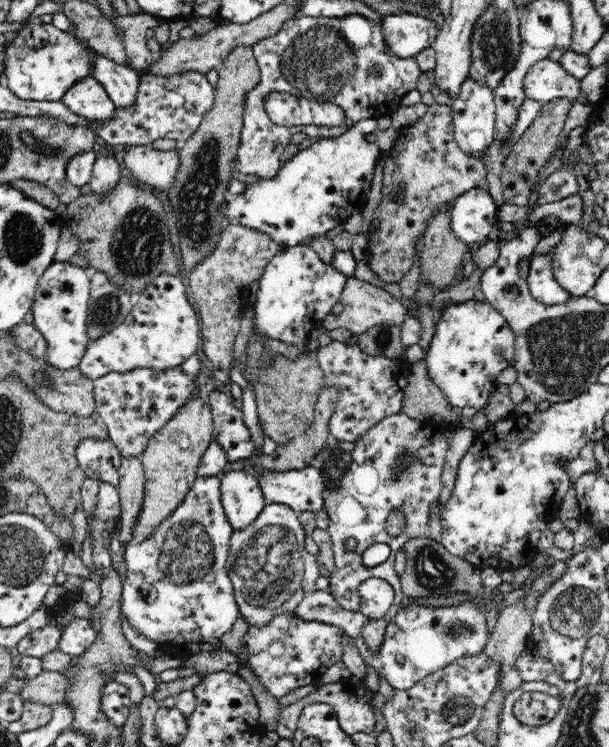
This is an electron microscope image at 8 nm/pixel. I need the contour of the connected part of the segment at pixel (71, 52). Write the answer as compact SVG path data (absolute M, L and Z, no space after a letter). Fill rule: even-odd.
M35 21L22 26L3 48L2 82L24 101L60 101L74 82L89 75L92 56L86 45L80 45L76 37L60 31L52 24Z

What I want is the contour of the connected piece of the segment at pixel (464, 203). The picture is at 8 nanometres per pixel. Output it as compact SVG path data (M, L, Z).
M476 187L464 192L452 204L452 229L466 243L487 239L496 226L499 206L488 188Z

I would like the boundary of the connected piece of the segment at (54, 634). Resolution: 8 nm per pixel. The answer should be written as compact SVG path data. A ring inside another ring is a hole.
M44 626L34 630L18 641L17 650L21 656L34 656L41 659L42 656L57 648L63 628L59 626Z

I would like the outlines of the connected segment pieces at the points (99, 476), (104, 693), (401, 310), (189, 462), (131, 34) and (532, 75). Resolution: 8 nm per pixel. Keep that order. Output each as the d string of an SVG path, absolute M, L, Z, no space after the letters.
M86 437L75 448L78 465L88 479L104 481L119 489L122 453L108 437Z
M108 681L100 691L101 713L114 726L123 727L130 718L130 708L128 689L115 681Z
M352 276L346 280L340 300L343 304L343 310L339 314L327 314L320 322L320 326L330 330L342 328L342 330L348 330L357 335L364 334L366 330L370 330L370 328L374 328L378 324L389 324L390 326L395 326L400 331L404 328L407 310L402 300L392 297L382 287L372 285Z
M200 367L193 376L194 388L185 403L174 413L154 436L149 438L141 452L141 462L145 471L144 498L142 510L132 526L133 542L142 543L161 528L164 520L181 506L198 478L198 470L204 451L213 437L213 416L208 395L219 389L206 367Z
M131 14L127 18L112 16L109 20L120 31L128 61L132 67L139 70L147 69L155 54L148 50L146 34L148 29L154 29L165 21L150 14Z
M545 59L526 73L524 79L525 98L542 104L555 98L568 97L573 103L591 104L582 91L582 81L568 74L559 62Z

